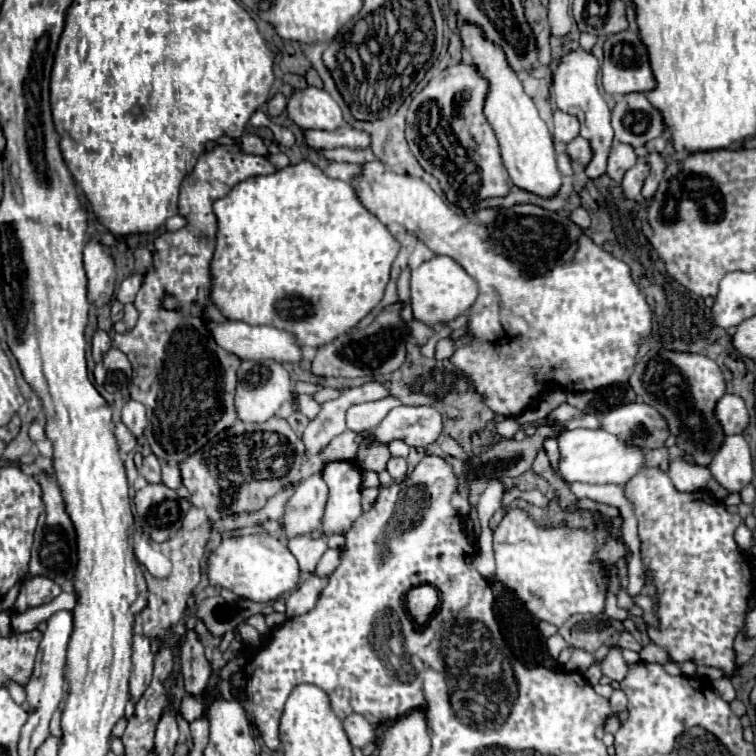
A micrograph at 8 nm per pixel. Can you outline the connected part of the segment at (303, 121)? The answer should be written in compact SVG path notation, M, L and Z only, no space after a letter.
M304 88L296 90L294 96L288 100L288 116L294 120L300 128L306 130L336 130L344 124L342 110L336 104L336 100L318 88Z

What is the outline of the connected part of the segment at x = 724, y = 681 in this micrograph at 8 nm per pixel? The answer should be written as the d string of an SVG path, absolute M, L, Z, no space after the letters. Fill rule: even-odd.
M720 678L720 680L714 680L712 682L712 688L716 690L716 694L720 698L724 698L726 702L732 702L736 698L736 692L734 692L734 686L730 682L730 678Z

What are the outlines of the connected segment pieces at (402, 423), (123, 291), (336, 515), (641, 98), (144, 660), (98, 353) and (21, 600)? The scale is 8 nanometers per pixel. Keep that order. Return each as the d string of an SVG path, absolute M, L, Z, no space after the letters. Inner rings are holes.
M398 406L372 430L356 434L356 444L374 440L388 444L392 440L404 440L408 446L426 448L442 432L442 416L432 406Z
M134 272L134 274L126 276L126 278L122 280L120 288L118 288L116 298L118 298L122 304L132 302L132 300L134 300L134 296L136 296L136 292L138 292L138 290L140 290L140 286L142 286L142 278L144 278L144 276L142 276L140 272Z
M328 462L324 466L324 480L330 488L330 498L324 514L324 532L348 530L362 514L360 508L360 482L362 474L350 462Z
M628 94L616 100L612 110L612 128L614 140L630 144L630 146L644 146L648 140L664 136L666 124L648 98L644 94Z
M134 634L132 644L132 676L130 676L130 702L126 704L126 718L134 714L134 704L144 694L152 680L154 654L150 648L150 638L144 634Z
M96 330L94 338L92 338L92 358L94 358L94 362L102 362L104 354L110 350L110 346L112 346L110 336L104 330Z
M46 576L24 578L22 586L20 586L18 600L16 600L12 612L20 614L20 612L26 612L28 608L34 608L34 606L40 606L40 604L48 604L60 592L62 592L62 588L54 580L50 580Z

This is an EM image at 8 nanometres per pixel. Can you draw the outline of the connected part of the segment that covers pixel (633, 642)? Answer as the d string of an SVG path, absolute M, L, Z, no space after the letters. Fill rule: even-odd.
M622 632L622 634L620 634L620 638L618 638L618 646L620 646L620 648L630 648L630 650L636 650L636 652L642 650L640 644L638 644L638 640L636 640L630 632Z

